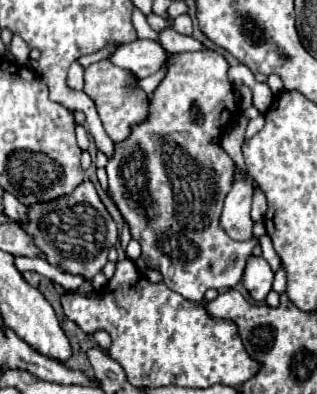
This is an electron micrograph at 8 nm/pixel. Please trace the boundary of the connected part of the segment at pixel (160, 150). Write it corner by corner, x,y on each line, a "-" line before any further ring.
212,49
178,53
170,57
168,75
150,97
148,121
136,125
128,141
116,145
114,157
106,165
110,191
122,217
130,225
132,239
136,239
142,247
140,257
144,259
146,267
160,271
168,289
188,301
202,301
206,289
224,291
234,287
242,279
246,261
254,245
258,244
256,237
245,242
230,239
218,223
224,197
234,183
234,161
228,159
218,143
224,127
238,117
238,105
228,79
228,67
228,61

